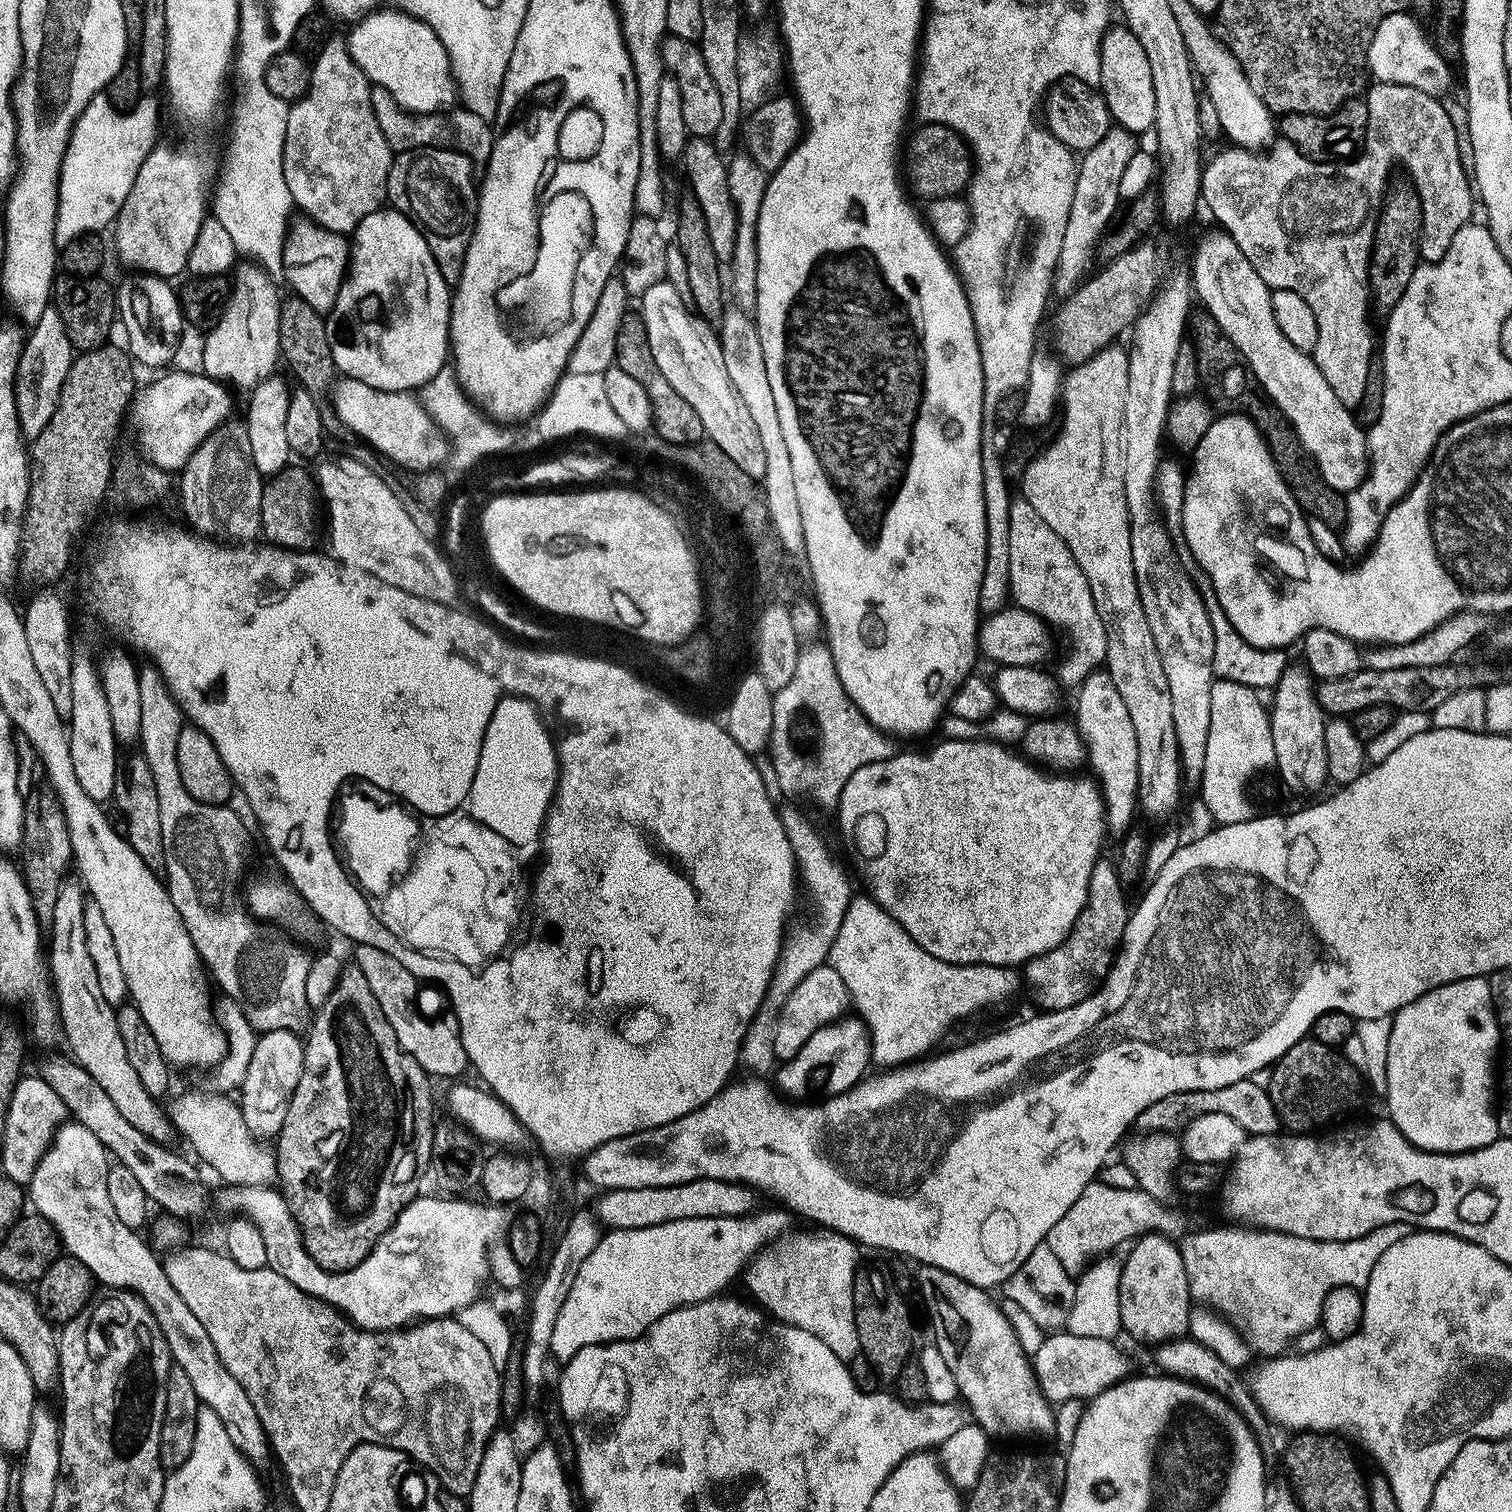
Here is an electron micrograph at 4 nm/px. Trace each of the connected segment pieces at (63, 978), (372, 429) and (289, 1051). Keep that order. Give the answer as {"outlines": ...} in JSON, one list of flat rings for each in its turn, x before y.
{"outlines":[[[65,879,59,894,53,897,50,952,46,954,64,1042,70,1048,69,1055,100,1084,130,1125,155,1142,167,1143,174,1134,172,1122,163,1105,144,1088,128,1059,115,1007,106,1002,102,995,98,974,95,973,95,965,87,949,86,926,83,925,87,904,85,887,79,879,72,879]],[[340,378,335,381,331,389,332,396,331,411,335,412,341,425,349,428,356,436,361,436,367,447,375,450,385,461,393,460,401,464,404,470,412,474,427,472,440,466,443,460,447,461,450,456,450,441,443,432,437,428,436,423,426,414,426,410,420,405,419,399,412,392,387,392,378,390,374,386,366,386,366,382]],[[290,1028,265,1031,256,1041,246,1078,238,1089,242,1119,246,1122,250,1134,261,1142,279,1137,288,1103,298,1086,298,1078,302,1078,304,1040,296,1036,299,1035]]]}

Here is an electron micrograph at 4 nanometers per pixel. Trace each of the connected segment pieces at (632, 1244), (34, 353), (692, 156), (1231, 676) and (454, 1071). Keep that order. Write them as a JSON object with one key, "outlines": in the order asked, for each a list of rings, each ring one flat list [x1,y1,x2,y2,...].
{"outlines":[[[788,1210,779,1211,764,1212,761,1216,753,1215,751,1218,686,1218,662,1222,658,1226,605,1231,598,1246,594,1246,594,1254,590,1254,590,1258,582,1262,574,1278,574,1286,570,1286,566,1302,562,1302,558,1322,554,1322,552,1356,560,1359,560,1362,567,1362,578,1354,580,1348,591,1344,613,1344,616,1340,633,1340,650,1326,654,1326,658,1318,670,1314,675,1308,684,1308,687,1304,697,1304,719,1297,723,1293,720,1291,735,1276,737,1279,741,1275,742,1269,761,1248,771,1244,793,1227,793,1213]],[[49,306,45,312,35,317,36,325,32,333,27,333,24,349,16,367,16,405,18,406,18,422,20,432,25,441,31,442,46,430,46,422,54,418,56,403,60,400,60,391,66,382,66,374,70,374,70,366,74,359,74,349,70,338,62,326,62,318,58,318,55,307]],[[689,137,681,156,686,170,690,192,698,201,703,217,706,218,707,234,722,268,731,267,734,254,734,242,737,238,737,214,729,196,727,163,717,151,716,145,707,137]],[[1194,562,1187,565,1187,570,1210,614,1210,626,1214,630,1213,673,1219,679,1238,682,1242,686,1250,686,1257,690,1275,689,1282,674,1290,667,1290,660,1287,656,1289,653,1279,648,1260,649,1258,646,1252,646,1250,642,1246,642,1245,638,1242,638,1237,630,1234,630,1230,618,1226,618,1226,610,1222,610,1222,606,1218,602,1218,594,1214,594,1214,586,1210,582,1206,570,1202,570,1202,566,1198,566]],[[355,945,354,962,362,970,374,998,378,1000,378,1006,388,1022,398,1042,422,1066,422,1070,429,1077,436,1076,460,1076,464,1071,469,1071,470,1065,468,1055,462,1046,460,1030,451,1019,427,1020,422,1013,416,1009,416,987,418,981,398,958,386,954,386,950,378,950,378,946]]]}

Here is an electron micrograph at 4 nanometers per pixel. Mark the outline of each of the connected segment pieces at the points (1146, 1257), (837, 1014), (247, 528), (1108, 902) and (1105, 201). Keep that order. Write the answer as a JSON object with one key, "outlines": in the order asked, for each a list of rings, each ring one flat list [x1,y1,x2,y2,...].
{"outlines":[[[1142,1235,1135,1241,1136,1249,1123,1261,1120,1282,1121,1320,1119,1327,1125,1328,1136,1340,1145,1340,1151,1346,1181,1339,1188,1332,1188,1318,1194,1304,1194,1297,1188,1290,1186,1266,1182,1266,1180,1249,1164,1235]],[[826,962,810,970,790,992,778,1018,774,1050,779,1061,792,1060,810,1038,828,1024,841,1019,851,1007,851,996,838,972]],[[225,422,221,424,215,432,211,432,211,434,197,446,194,450,194,454,190,454,190,458,184,463,183,468,180,469,178,473,178,488,180,484,180,504,184,507,185,518,192,523,190,528,193,533,199,534,205,538,211,538,217,542,252,542,261,535,260,507,262,506,262,492,265,481,262,479,259,470,255,468,254,462,251,460,250,442,247,440,247,430,245,425,240,422,238,422,238,424,232,423,233,422]],[[1098,862,1090,876,1088,897,1082,914,1078,914,1078,922,1070,930,1070,934,1054,950,1041,956,1035,956,1026,965,1026,984,1032,987,1032,996,1046,1012,1057,1012,1073,1008,1087,996,1091,996,1104,982,1108,971,1112,969,1112,961,1124,931,1128,925,1130,903,1124,897,1125,885,1121,883,1117,869,1110,863]],[[1119,126,1109,127,1106,138,1098,142,1089,152,1079,157,1080,168,1075,169,1076,185,1074,202,1070,202,1070,214,1066,218,1066,234,1062,234,1060,256,1054,273,1054,292,1060,298,1067,297,1080,287,1089,275,1088,267,1094,264,1096,246,1104,235,1106,226,1115,217,1116,209,1121,207,1120,183,1130,158,1138,151,1137,133]]]}

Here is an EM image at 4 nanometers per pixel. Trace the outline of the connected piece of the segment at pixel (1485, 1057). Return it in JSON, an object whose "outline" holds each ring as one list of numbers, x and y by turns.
{"outline":[[1483,976,1474,978,1462,978,1458,982,1446,982,1446,986,1438,986,1422,998,1414,998,1406,1006,1399,1008,1392,1016,1392,1029,1390,1030,1389,1048,1386,1050,1382,1083,1388,1091,1387,1119,1395,1124,1396,1129,1410,1141,1416,1148,1424,1148,1428,1152,1471,1152,1478,1148,1484,1148,1492,1144,1500,1136,1500,1122,1497,1109,1492,1109,1492,1059,1496,1056,1496,1048,1501,1047,1500,1024,1496,1020,1496,1010,1492,1007,1492,995,1488,980]]}

